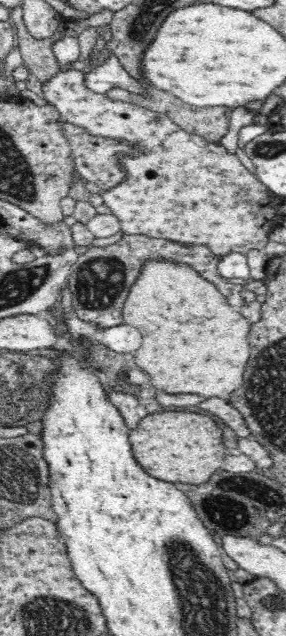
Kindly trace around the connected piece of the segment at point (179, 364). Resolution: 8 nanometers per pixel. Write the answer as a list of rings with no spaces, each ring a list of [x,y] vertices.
[[[147,261],[140,276],[130,288],[124,308],[124,324],[133,326],[142,332],[144,344],[134,353],[134,362],[144,373],[150,374],[149,380],[154,388],[160,388],[168,394],[200,394],[204,398],[224,398],[230,400],[230,394],[242,386],[244,366],[251,355],[249,330],[251,322],[246,320],[235,308],[228,304],[226,297],[216,285],[206,280],[190,265],[170,261]]]

